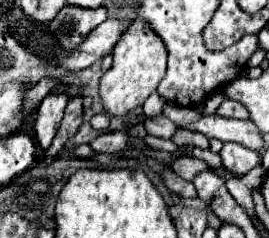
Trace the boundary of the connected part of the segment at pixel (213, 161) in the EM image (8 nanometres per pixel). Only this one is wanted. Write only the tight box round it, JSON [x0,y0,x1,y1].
[192,147,223,169]

